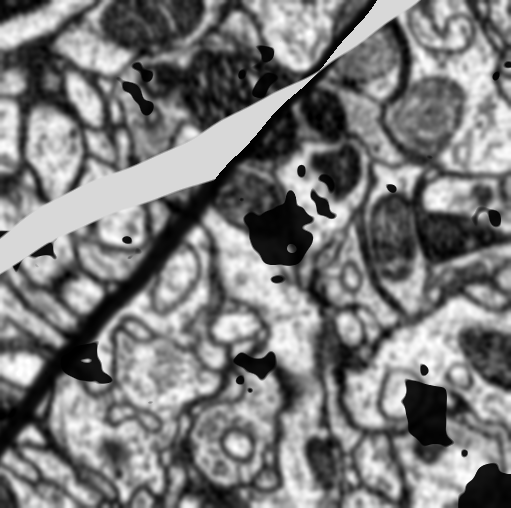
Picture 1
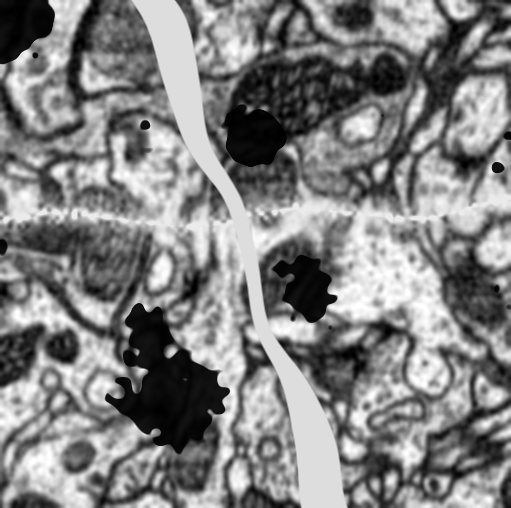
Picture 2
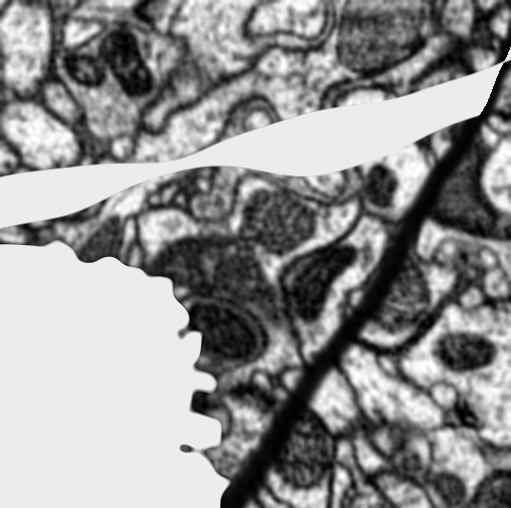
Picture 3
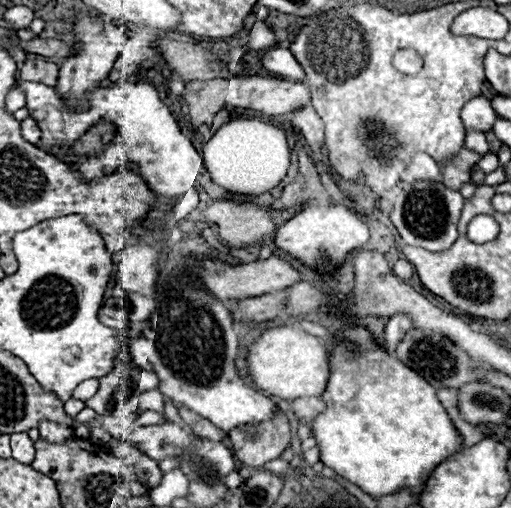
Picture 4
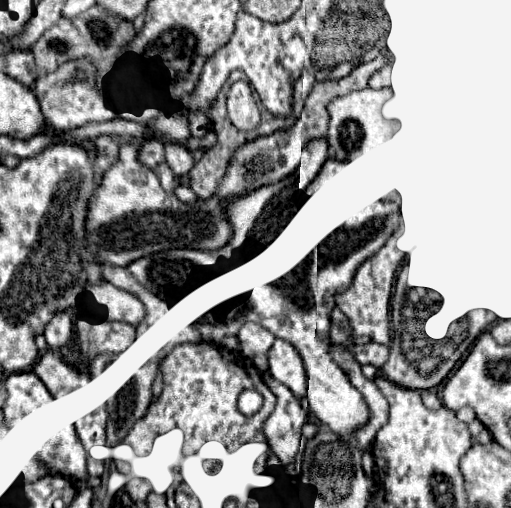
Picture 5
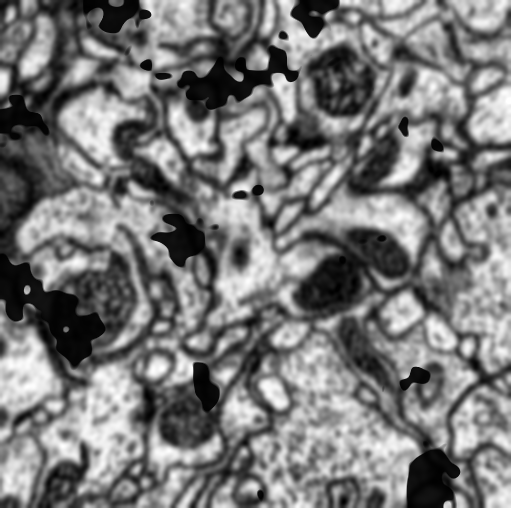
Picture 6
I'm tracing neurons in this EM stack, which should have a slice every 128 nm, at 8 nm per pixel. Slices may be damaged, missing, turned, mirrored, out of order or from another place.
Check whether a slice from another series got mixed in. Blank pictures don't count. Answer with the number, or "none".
4

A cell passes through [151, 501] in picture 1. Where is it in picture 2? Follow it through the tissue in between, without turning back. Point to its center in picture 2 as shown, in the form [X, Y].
[390, 481]

